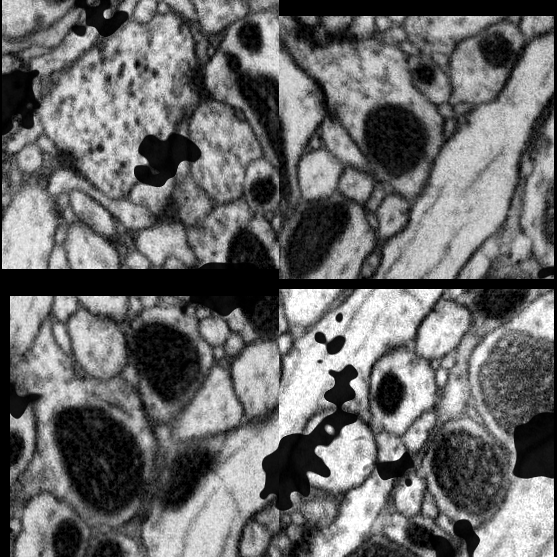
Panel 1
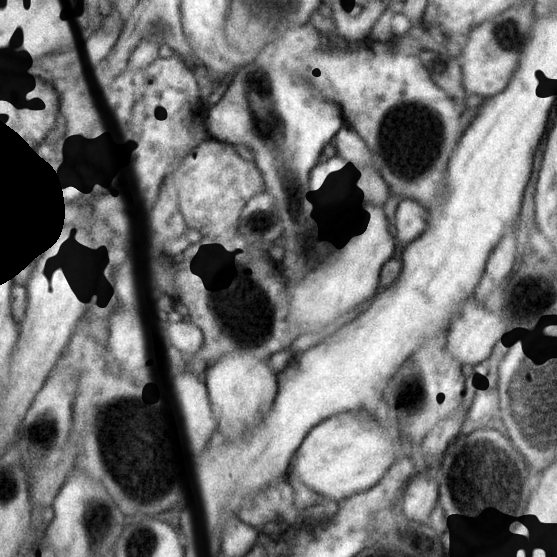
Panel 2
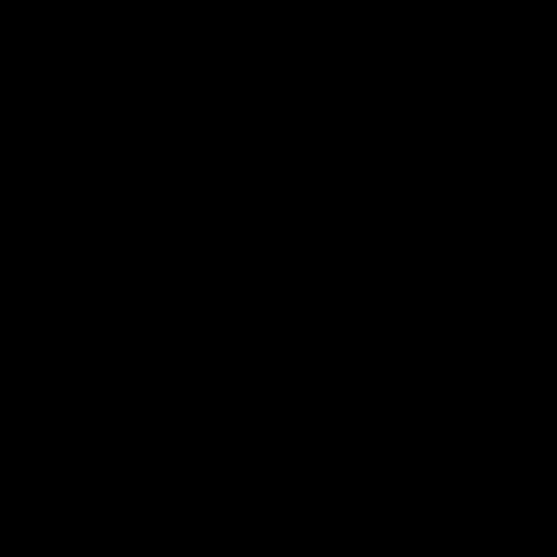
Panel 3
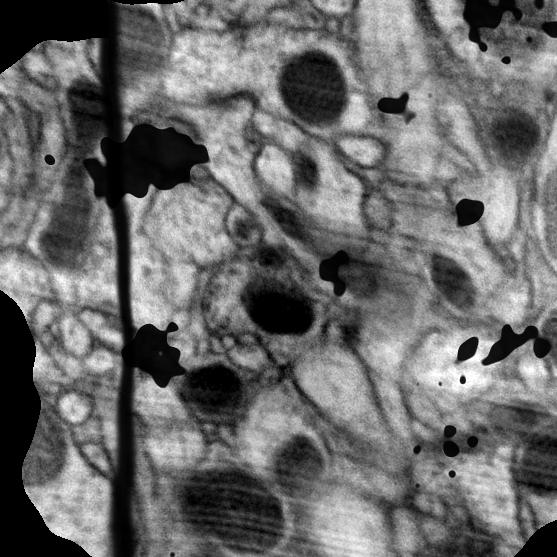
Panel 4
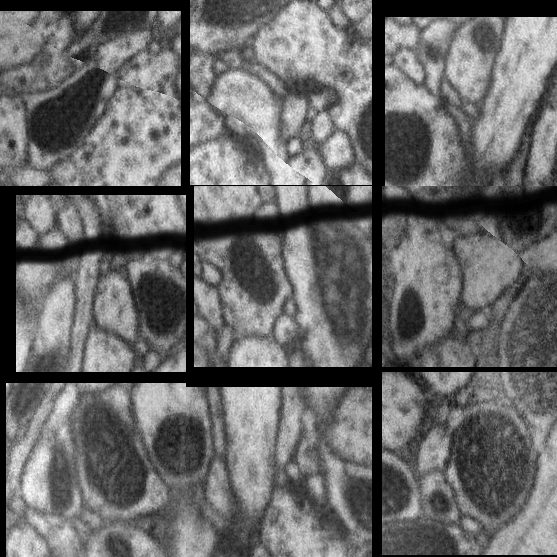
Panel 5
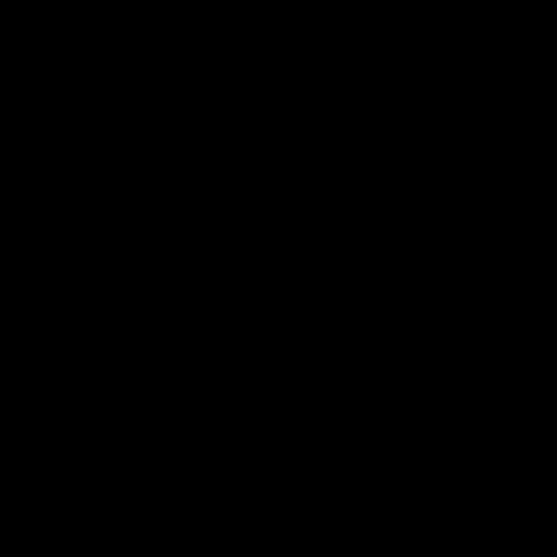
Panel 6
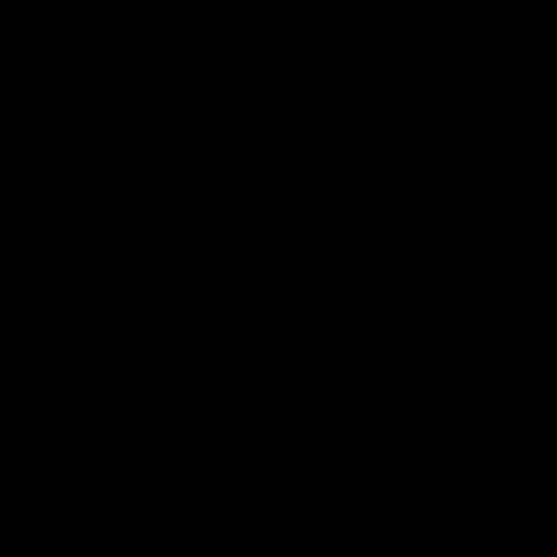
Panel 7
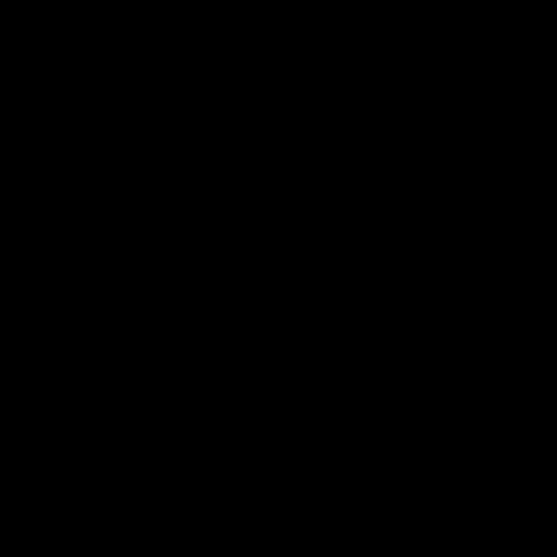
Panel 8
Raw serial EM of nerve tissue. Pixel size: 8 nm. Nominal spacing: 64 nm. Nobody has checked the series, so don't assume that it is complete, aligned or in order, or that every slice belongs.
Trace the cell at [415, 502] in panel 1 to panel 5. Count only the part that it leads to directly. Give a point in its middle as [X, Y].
[435, 449]

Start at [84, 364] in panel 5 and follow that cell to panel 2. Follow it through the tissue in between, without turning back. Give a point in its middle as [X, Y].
[136, 340]

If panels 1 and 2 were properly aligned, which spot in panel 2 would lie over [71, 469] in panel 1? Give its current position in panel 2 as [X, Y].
[107, 457]

